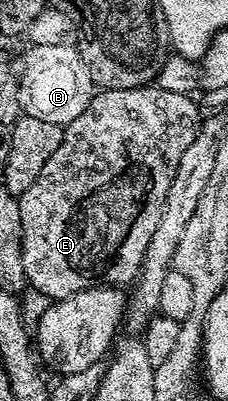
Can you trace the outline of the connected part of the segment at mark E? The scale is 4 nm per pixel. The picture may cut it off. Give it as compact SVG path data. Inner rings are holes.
M158 86L130 88L129 90L108 88L96 91L95 95L91 97L89 106L85 110L81 110L81 114L77 118L73 118L73 122L65 125L61 146L57 146L57 150L49 157L49 162L45 162L45 166L41 170L41 174L37 174L33 186L29 186L29 190L25 190L22 196L18 197L19 209L21 210L21 234L23 235L22 275L27 276L28 282L41 295L48 296L46 298L48 301L64 300L90 288L131 286L136 283L142 270L146 247L149 246L150 239L157 232L158 223L161 222L163 207L166 206L166 195L173 182L174 174L177 173L181 154L188 149L199 130L201 115L199 116L199 108L190 100L191 98L188 93L165 90Z

